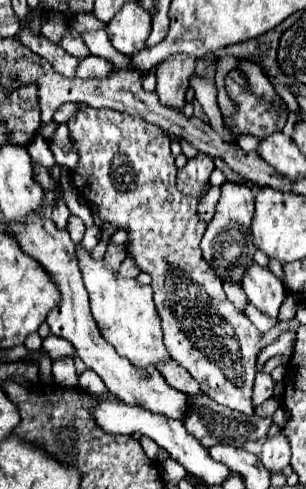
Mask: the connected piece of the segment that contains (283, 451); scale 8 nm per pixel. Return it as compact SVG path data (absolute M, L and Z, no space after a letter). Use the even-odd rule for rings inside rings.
M282 433L276 437L268 437L262 445L262 457L260 461L270 473L282 473L290 467L290 445Z

